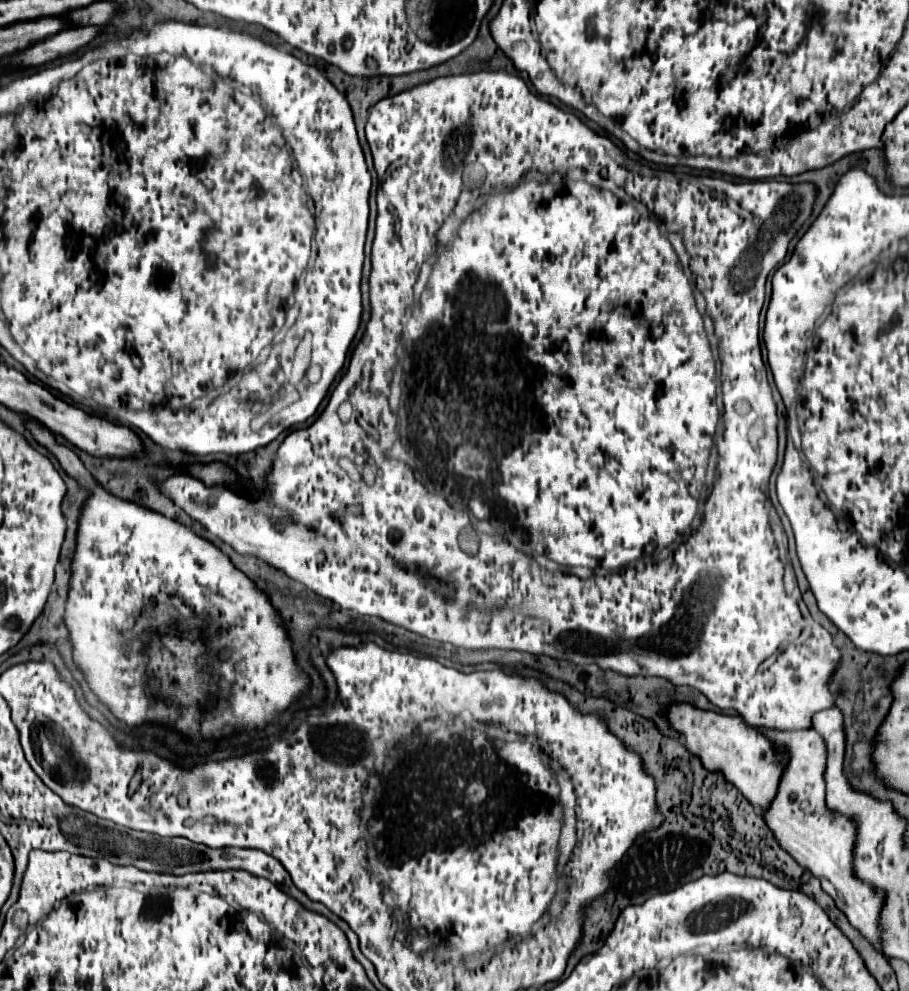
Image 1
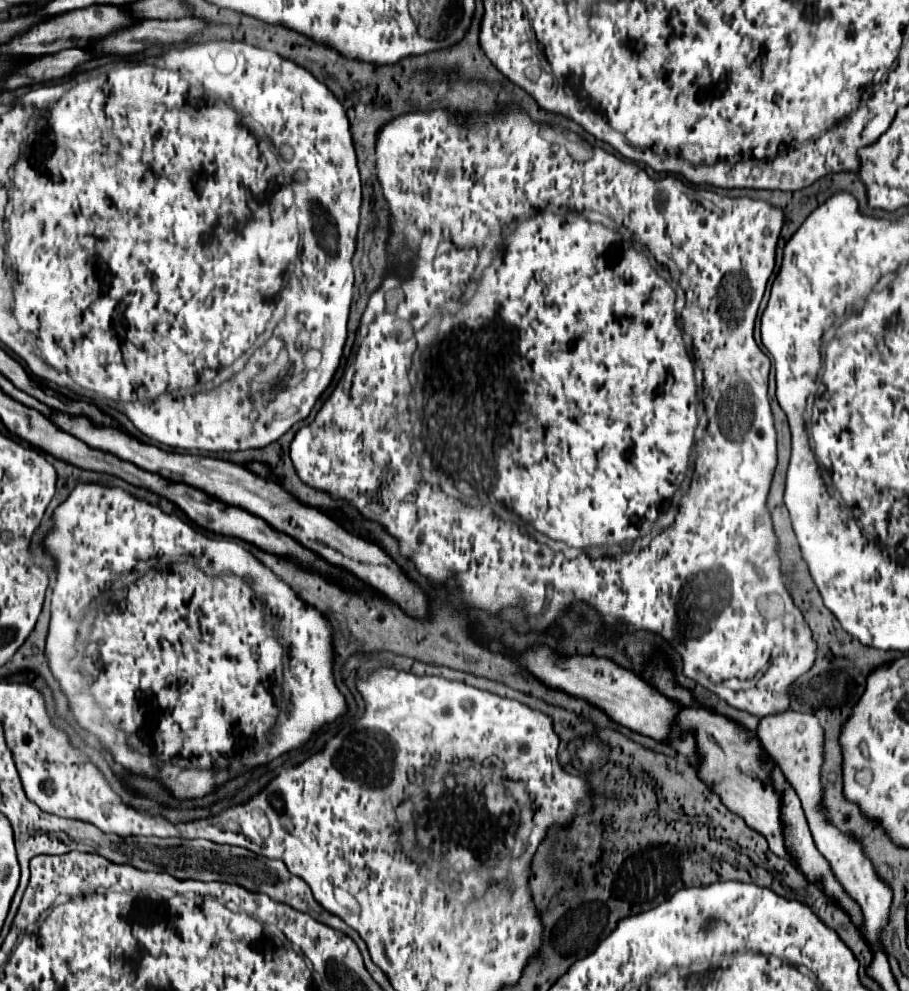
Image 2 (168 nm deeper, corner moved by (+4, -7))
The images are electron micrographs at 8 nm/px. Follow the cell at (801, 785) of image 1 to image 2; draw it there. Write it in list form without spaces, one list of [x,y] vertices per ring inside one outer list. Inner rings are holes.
[[[685,707],[685,711],[677,717],[675,729],[679,729],[679,733],[687,729],[695,731],[701,755],[699,777],[707,785],[711,785],[715,793],[719,793],[725,807],[743,817],[751,829],[761,833],[767,839],[769,849],[777,857],[797,865],[795,857],[785,845],[785,827],[781,821],[783,793],[773,787],[771,779],[771,773],[775,771],[777,763],[775,759],[771,759],[771,755],[767,755],[767,751],[759,743],[759,737],[753,731],[747,731],[747,727],[703,707]]]

